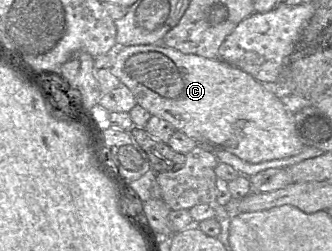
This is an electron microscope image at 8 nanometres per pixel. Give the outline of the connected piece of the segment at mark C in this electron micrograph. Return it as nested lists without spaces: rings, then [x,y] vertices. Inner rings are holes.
[[[134,45],[118,47],[113,54],[112,73],[125,85],[133,94],[137,104],[147,110],[151,115],[168,121],[175,129],[194,139],[198,144],[206,144],[216,150],[223,150],[232,153],[243,161],[256,164],[265,161],[287,158],[298,154],[304,147],[299,140],[294,114],[284,105],[284,103],[272,93],[265,85],[254,79],[250,74],[240,68],[230,65],[219,59],[209,59],[195,54],[184,54],[179,50],[161,45]]]

